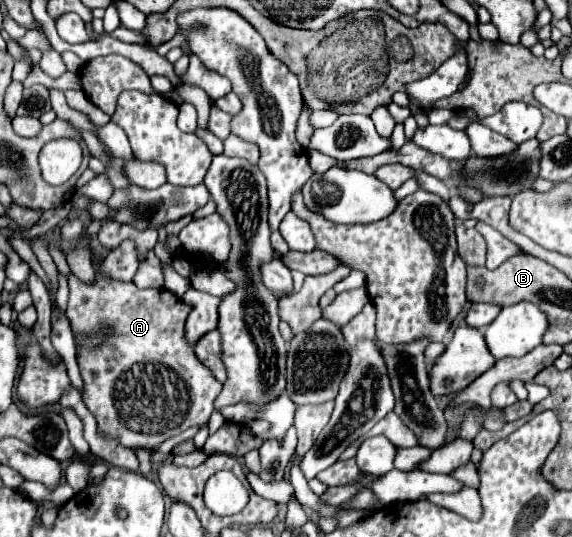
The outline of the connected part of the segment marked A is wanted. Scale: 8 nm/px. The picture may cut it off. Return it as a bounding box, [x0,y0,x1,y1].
[65,268,223,450]

